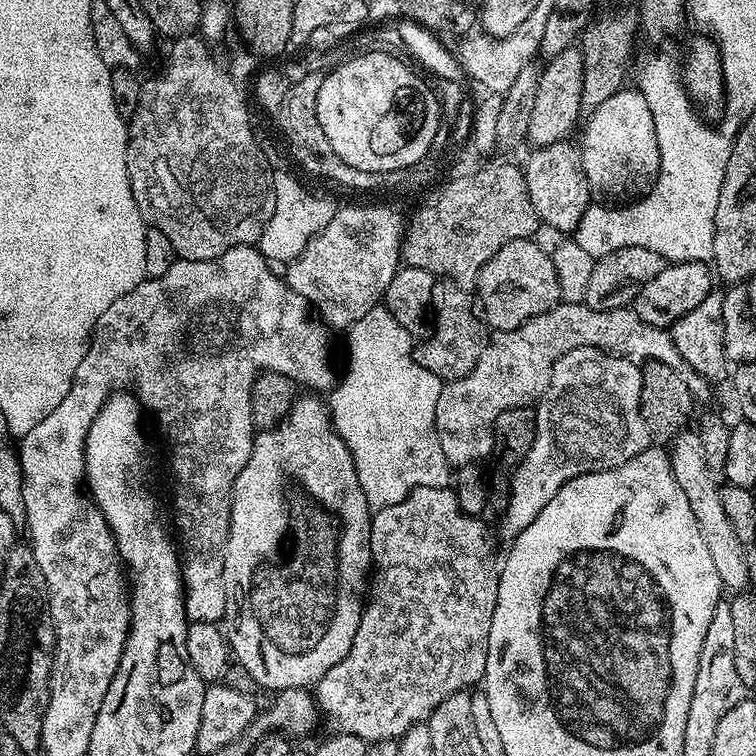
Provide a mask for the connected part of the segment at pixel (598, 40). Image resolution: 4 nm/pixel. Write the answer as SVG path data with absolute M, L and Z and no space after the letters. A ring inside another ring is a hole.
M635 7L618 8L610 16L600 16L591 21L578 40L578 47L584 54L584 82L582 84L581 117L593 116L613 94L625 87L628 76L628 63L632 60L632 43L636 40L636 27L642 19Z

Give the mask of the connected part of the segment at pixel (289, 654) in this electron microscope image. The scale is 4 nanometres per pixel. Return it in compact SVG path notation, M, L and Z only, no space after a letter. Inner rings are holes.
M304 394L292 403L288 418L275 428L263 429L255 437L252 453L242 466L232 491L232 513L230 514L230 530L228 545L224 551L224 581L226 582L226 635L228 647L235 663L246 666L254 677L254 682L261 689L269 688L272 694L279 694L288 688L311 689L350 650L350 642L354 642L354 634L358 630L360 616L366 603L366 589L370 584L370 569L373 567L370 550L370 526L373 513L366 502L366 494L362 494L362 486L358 482L356 467L352 461L346 442L334 431L327 403L319 395Z

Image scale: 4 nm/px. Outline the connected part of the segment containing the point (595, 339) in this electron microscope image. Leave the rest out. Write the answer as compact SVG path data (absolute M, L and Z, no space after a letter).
M561 302L553 308L545 308L542 314L530 318L514 330L496 332L482 350L482 358L478 358L474 370L441 387L436 407L436 429L448 465L461 468L491 457L497 447L492 431L498 414L507 408L535 405L550 387L554 362L558 362L562 354L570 354L570 350L579 348L601 348L603 352L613 352L615 356L624 356L627 360L637 362L662 362L682 374L682 382L686 382L696 398L706 395L710 388L709 381L703 380L684 361L682 354L678 354L671 331L650 326L650 322L642 322L642 318L638 318L631 307L607 312L594 310L583 302Z

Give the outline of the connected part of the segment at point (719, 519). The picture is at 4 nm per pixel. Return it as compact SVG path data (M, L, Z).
M699 431L679 432L675 440L671 441L670 459L674 482L682 486L682 494L686 494L686 499L690 502L690 510L694 510L698 530L702 530L702 542L706 542L706 550L710 550L710 559L718 570L721 585L727 591L729 588L730 591L736 592L732 594L743 593L749 587L746 558L742 554L742 544L738 542L738 534L734 534L734 526L730 518L726 518L726 509L722 507L717 477L713 476L712 471L706 466Z

